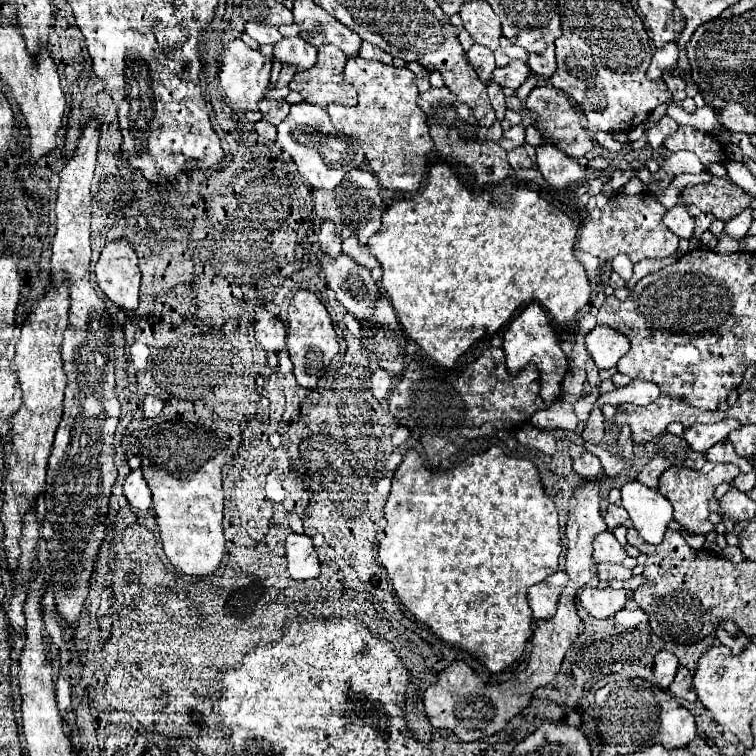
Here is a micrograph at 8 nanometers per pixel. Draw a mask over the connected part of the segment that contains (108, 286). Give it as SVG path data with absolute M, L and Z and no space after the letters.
M114 239L106 243L96 263L96 279L114 305L128 311L138 307L140 269L138 255L130 241Z

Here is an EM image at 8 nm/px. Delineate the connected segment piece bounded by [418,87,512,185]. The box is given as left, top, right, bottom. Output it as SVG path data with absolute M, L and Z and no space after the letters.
M430 87L428 91L420 93L418 105L426 115L428 129L430 129L432 141L434 141L434 149L444 153L444 155L454 157L456 161L460 161L464 165L468 165L474 171L478 185L500 183L508 177L512 167L506 159L506 151L498 145L498 141L502 137L500 121L496 121L492 127L478 125L478 121L474 119L472 109L466 103L460 103L454 97L454 93L448 91L448 87L442 87L442 89Z

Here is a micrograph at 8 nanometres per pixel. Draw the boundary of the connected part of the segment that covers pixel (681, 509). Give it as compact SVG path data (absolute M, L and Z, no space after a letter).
M718 463L714 465L714 469L706 475L692 471L692 469L678 469L678 467L670 467L658 483L658 491L672 503L674 507L674 519L682 525L682 529L690 535L706 535L714 529L714 523L710 519L710 501L714 497L714 491L720 483L732 483L734 477L740 473L740 469L736 465L730 463Z

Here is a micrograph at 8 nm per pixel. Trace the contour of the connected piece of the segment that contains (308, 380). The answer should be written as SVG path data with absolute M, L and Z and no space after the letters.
M296 291L292 301L290 301L290 309L288 309L288 353L290 359L294 363L294 377L296 381L306 387L306 389L314 389L320 381L320 373L322 373L322 361L328 361L326 355L334 357L334 353L338 353L338 337L334 333L332 321L328 317L326 307L320 303L320 299L312 293L312 291Z

